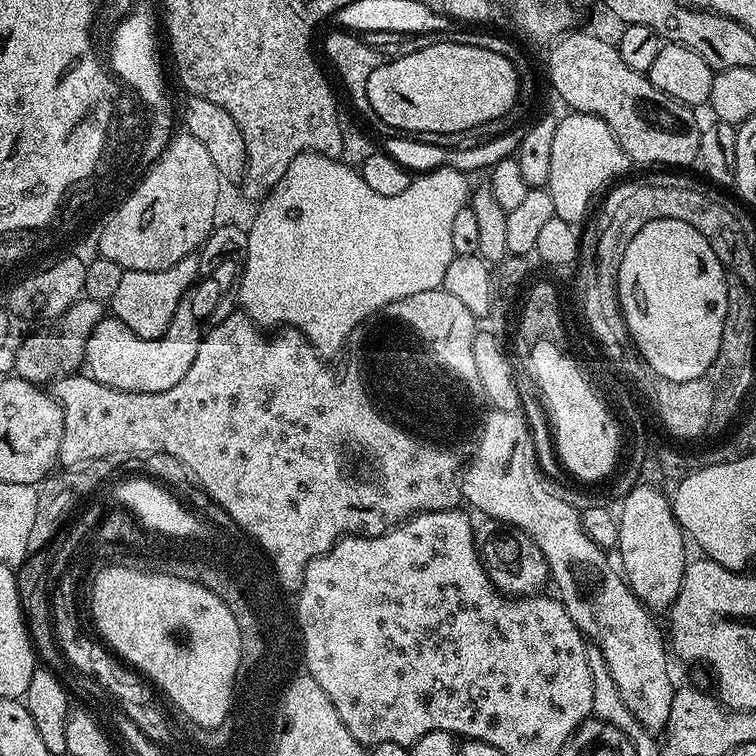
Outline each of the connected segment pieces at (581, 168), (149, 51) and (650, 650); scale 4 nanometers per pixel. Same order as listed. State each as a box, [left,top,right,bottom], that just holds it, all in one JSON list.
[[546,112,630,225],[104,8,174,164],[459,410,674,733]]

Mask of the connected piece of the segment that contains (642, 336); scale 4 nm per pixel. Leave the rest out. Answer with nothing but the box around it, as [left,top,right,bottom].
[616,218,729,383]

